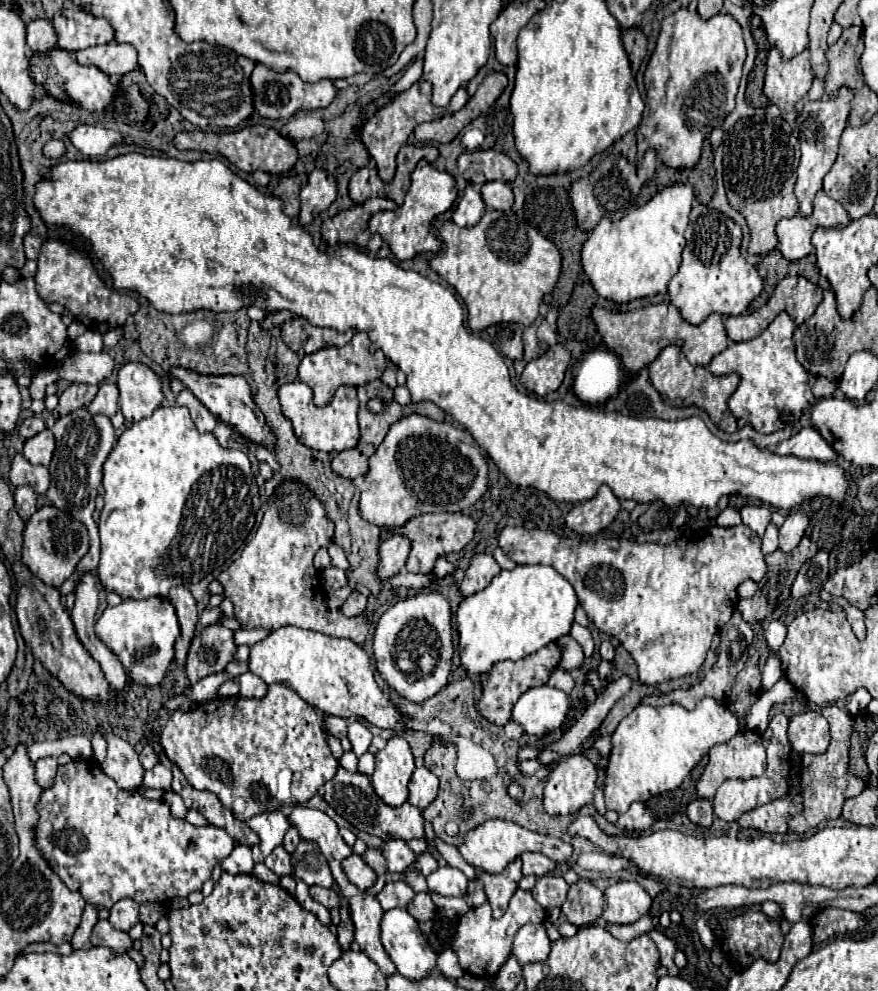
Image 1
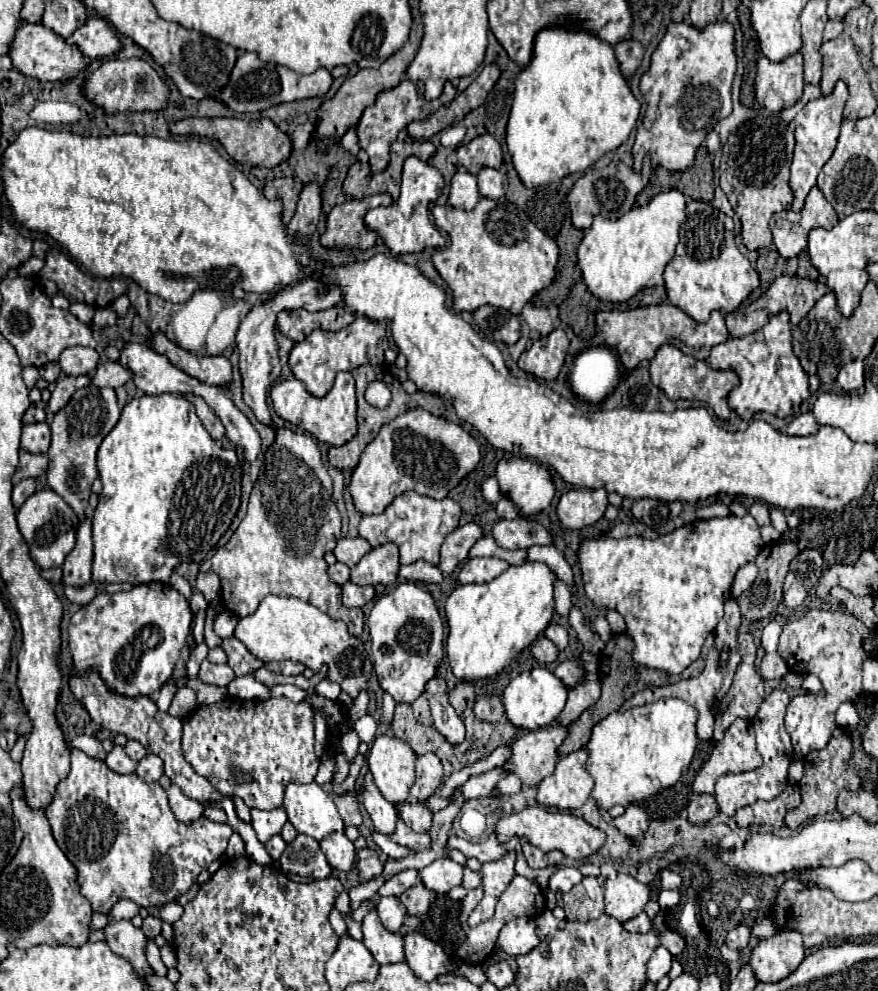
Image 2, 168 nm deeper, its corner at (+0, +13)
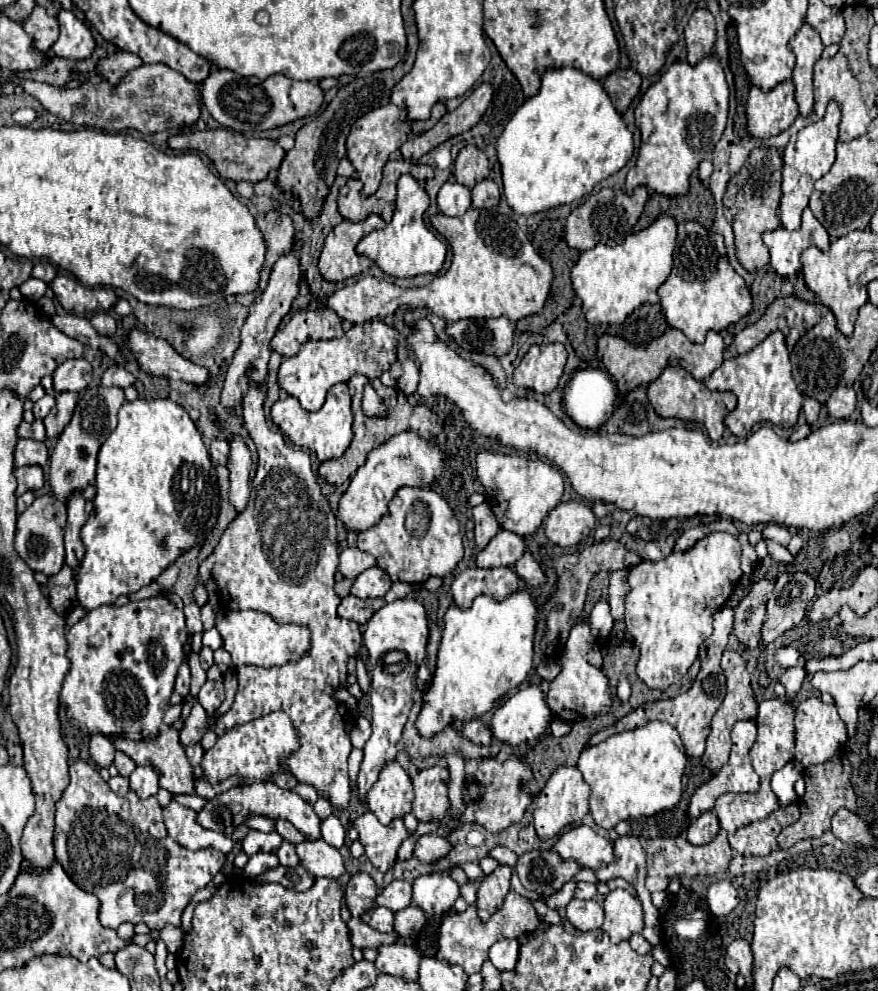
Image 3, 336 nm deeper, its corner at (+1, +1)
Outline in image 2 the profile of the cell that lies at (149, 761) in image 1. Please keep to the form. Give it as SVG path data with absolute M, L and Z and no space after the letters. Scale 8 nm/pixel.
M127 741L123 749L125 749L125 753L127 753L133 761L141 761L141 759L147 755L145 747L143 747L139 741Z

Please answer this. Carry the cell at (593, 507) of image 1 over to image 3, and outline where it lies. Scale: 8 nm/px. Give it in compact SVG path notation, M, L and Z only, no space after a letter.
M582 501L560 503L546 517L546 537L560 547L576 545L594 527L596 515Z

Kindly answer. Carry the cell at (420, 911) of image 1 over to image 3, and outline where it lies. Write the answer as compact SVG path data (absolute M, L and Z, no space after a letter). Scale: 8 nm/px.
M408 905L406 909L396 913L396 921L394 921L394 931L402 937L402 939L414 939L420 929L424 927L426 917L424 911L418 905Z

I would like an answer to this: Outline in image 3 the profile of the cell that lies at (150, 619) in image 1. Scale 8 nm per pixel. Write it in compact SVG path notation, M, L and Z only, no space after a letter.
M164 595L144 601L130 601L122 607L102 605L86 613L82 621L66 633L70 671L64 679L60 699L66 705L66 717L90 735L122 733L122 737L152 737L162 729L162 717L170 707L174 679L184 657L186 625L184 613Z

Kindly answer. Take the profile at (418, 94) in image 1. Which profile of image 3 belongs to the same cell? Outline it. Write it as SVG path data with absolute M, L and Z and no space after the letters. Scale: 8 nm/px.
M394 103L368 111L364 117L360 117L352 125L350 137L346 141L348 159L356 167L358 177L364 181L364 189L362 189L364 195L376 193L380 179L382 179L382 169L384 169L388 157L408 139L410 131L424 131L424 125L426 125L426 121L410 121L406 107L398 107Z

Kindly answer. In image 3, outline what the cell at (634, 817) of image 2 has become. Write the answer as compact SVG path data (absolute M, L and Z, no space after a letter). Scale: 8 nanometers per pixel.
M622 835L618 837L618 841L614 843L614 855L616 861L606 865L606 869L596 871L598 881L608 881L614 877L622 877L626 879L630 885L634 885L634 889L638 891L638 897L642 901L644 907L644 921L648 927L658 925L658 909L652 905L650 901L650 893L644 887L644 879L646 879L646 851L640 843L640 839L636 835Z

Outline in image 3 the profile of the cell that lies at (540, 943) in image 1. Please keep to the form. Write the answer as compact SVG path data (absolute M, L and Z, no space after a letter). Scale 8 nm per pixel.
M502 939L490 947L490 961L500 971L510 971L516 967L520 955L518 939Z

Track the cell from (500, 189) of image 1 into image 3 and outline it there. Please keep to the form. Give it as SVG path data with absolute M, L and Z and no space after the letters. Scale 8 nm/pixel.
M492 179L480 181L472 189L472 205L478 209L494 209L500 203L500 189Z

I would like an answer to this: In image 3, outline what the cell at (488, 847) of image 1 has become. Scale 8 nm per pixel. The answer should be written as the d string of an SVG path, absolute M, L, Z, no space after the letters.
M578 825L562 833L552 851L562 859L574 859L580 867L586 869L600 869L614 861L612 843L588 825Z

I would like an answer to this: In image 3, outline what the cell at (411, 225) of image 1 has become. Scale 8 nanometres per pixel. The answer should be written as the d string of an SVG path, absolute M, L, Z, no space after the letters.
M412 175L398 179L398 199L392 221L380 229L368 233L356 247L358 255L370 257L384 273L392 277L414 277L422 273L438 273L446 259L446 243L426 229L424 211L430 207L430 197Z

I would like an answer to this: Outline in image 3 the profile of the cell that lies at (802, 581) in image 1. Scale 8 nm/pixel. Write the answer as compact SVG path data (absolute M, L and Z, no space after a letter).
M782 573L768 601L768 621L762 627L762 641L770 643L798 625L806 617L806 607L814 595L816 581L808 573Z

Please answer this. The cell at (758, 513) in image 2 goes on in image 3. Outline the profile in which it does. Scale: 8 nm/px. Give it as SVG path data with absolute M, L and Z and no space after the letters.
M766 539L766 545L768 545L768 553L770 553L770 557L774 559L774 561L780 561L780 563L792 563L792 553L786 549L786 547L782 547L782 545L778 545L778 543L774 543L774 541L770 541L770 539Z

